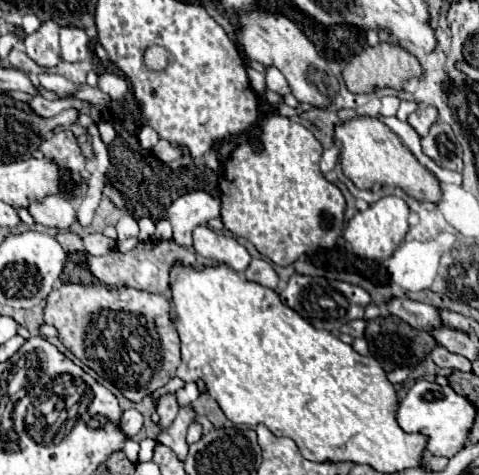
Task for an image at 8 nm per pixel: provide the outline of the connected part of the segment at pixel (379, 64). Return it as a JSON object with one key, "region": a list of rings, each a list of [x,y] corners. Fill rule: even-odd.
{"region":[[[381,42],[375,48],[365,48],[343,70],[345,84],[347,84],[349,92],[355,92],[355,94],[375,92],[377,88],[385,88],[385,86],[403,90],[403,82],[407,82],[409,78],[421,78],[421,76],[423,76],[423,68],[421,68],[419,60],[413,54],[409,54],[405,48],[393,46],[387,42]]]}

